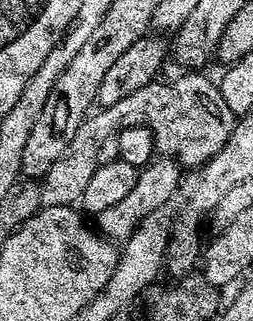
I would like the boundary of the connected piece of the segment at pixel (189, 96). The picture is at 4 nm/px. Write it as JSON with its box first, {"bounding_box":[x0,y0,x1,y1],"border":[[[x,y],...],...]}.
{"bounding_box":[39,72,237,206],"border":[[[184,72],[181,78],[176,78],[173,82],[161,82],[155,80],[146,84],[145,87],[138,88],[136,92],[131,92],[130,96],[112,104],[110,107],[97,109],[89,113],[88,117],[78,124],[70,144],[66,147],[66,152],[50,164],[50,168],[39,179],[40,204],[46,206],[71,206],[79,203],[90,182],[94,167],[100,161],[99,145],[107,137],[117,135],[128,126],[145,126],[150,128],[150,132],[156,141],[156,154],[165,158],[175,158],[181,167],[196,166],[203,167],[204,163],[210,161],[215,154],[223,148],[226,140],[232,134],[232,130],[237,124],[237,115],[230,112],[230,104],[222,100],[222,92],[215,81],[207,78],[204,72]]]}

